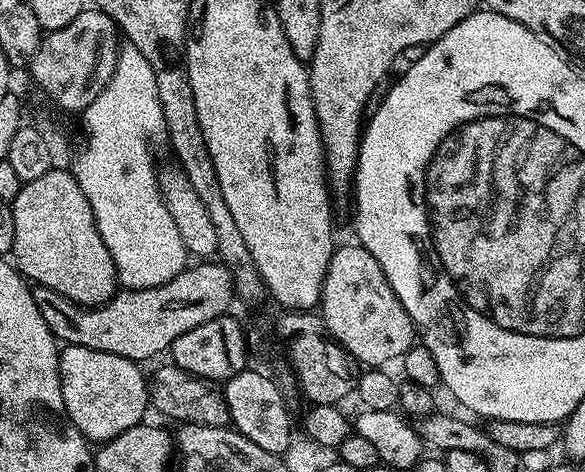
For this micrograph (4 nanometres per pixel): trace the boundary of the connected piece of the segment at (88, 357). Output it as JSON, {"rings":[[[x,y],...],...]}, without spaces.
{"rings":[[[64,345],[60,349],[60,386],[62,399],[66,403],[66,416],[78,427],[83,437],[92,443],[113,441],[122,431],[130,431],[130,427],[141,424],[145,420],[144,412],[149,412],[148,381],[137,362],[126,359],[122,355],[114,355],[106,351],[94,351],[81,345]]]}

